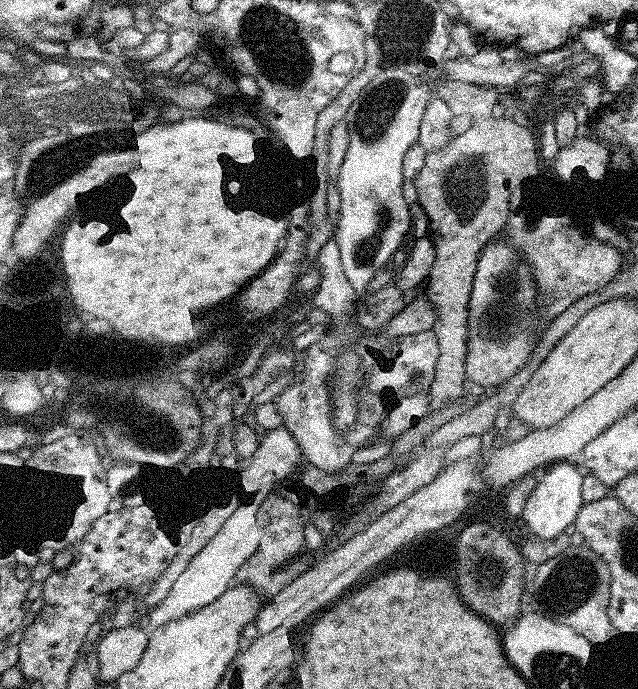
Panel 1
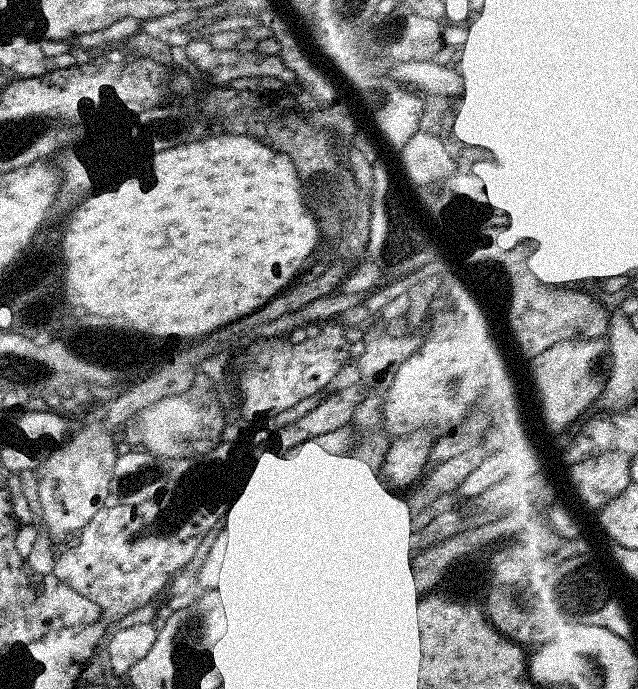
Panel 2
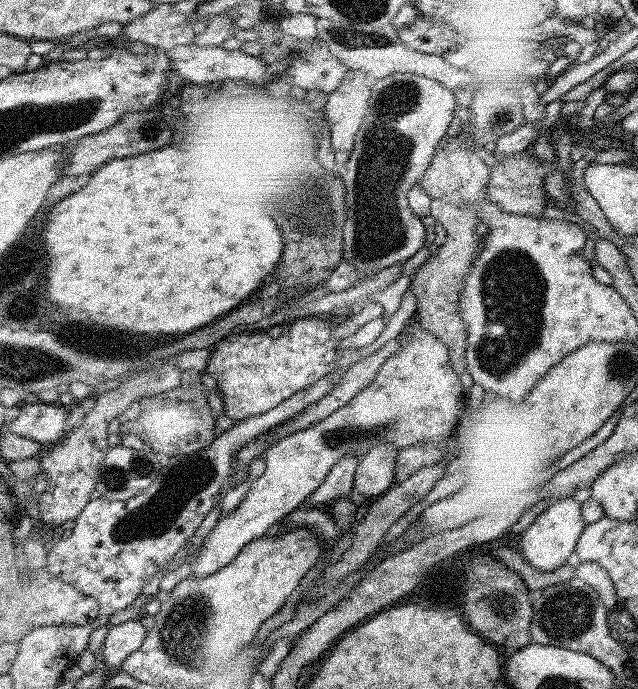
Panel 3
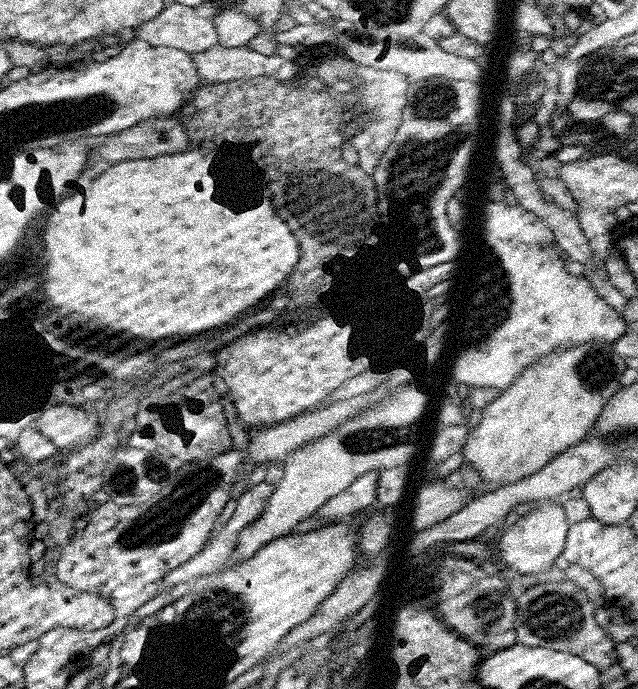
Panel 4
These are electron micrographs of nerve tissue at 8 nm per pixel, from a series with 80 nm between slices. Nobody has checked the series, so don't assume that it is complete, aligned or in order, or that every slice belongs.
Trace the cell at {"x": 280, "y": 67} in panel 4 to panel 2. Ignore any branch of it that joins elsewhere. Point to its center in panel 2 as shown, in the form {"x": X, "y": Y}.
{"x": 225, "y": 65}

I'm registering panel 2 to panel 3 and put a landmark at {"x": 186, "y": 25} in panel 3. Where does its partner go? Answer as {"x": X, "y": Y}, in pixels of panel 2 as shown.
{"x": 214, "y": 22}

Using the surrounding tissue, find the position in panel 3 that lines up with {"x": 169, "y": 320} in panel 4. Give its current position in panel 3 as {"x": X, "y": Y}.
{"x": 160, "y": 318}

